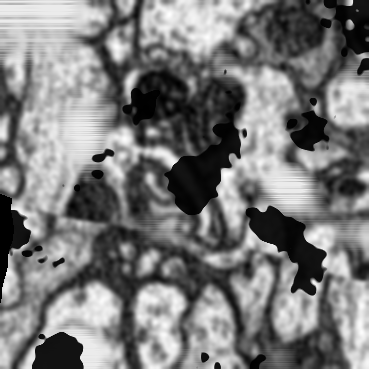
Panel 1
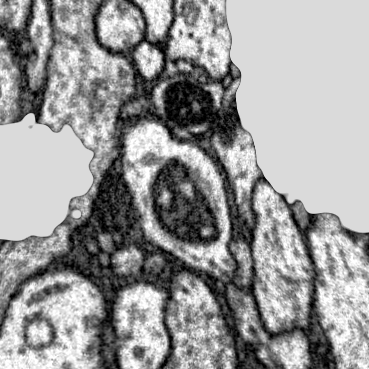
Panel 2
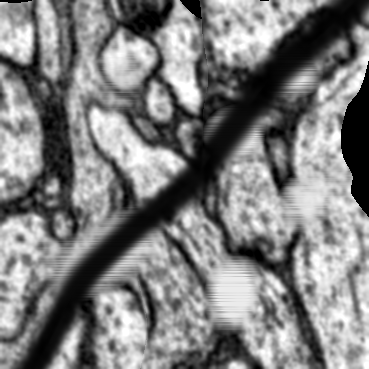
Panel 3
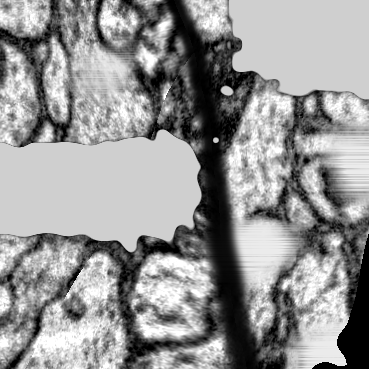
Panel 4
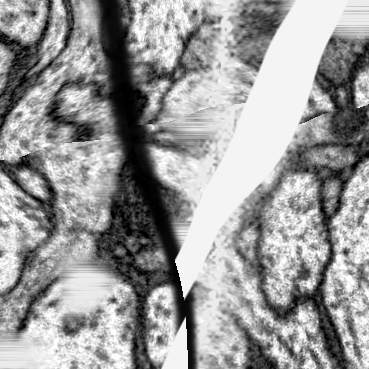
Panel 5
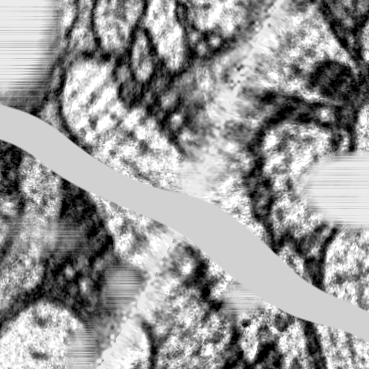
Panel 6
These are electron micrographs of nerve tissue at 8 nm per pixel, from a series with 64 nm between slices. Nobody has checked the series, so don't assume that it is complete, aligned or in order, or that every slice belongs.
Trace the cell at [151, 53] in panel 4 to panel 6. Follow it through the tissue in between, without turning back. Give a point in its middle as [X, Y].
[142, 62]

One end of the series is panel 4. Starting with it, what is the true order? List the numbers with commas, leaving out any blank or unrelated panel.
4, 1, 2, 5, 3, 6

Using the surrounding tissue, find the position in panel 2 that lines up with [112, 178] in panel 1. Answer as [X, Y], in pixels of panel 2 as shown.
[137, 182]

